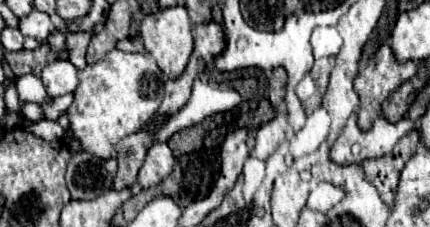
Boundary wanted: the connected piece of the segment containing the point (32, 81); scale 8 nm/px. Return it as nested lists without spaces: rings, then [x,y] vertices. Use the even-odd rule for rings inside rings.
[[[26,74],[26,76],[20,76],[16,80],[16,88],[18,88],[18,96],[22,102],[36,102],[36,104],[46,104],[50,102],[52,98],[48,96],[40,76],[34,76],[34,74]]]

